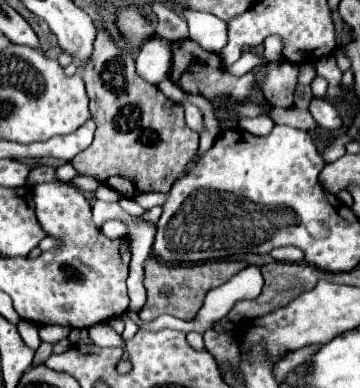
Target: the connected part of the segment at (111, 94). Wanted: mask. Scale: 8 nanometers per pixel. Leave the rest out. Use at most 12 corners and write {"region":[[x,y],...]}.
{"region":[[95,41],[93,143],[71,161],[127,197],[167,193],[199,147],[183,107]]}

